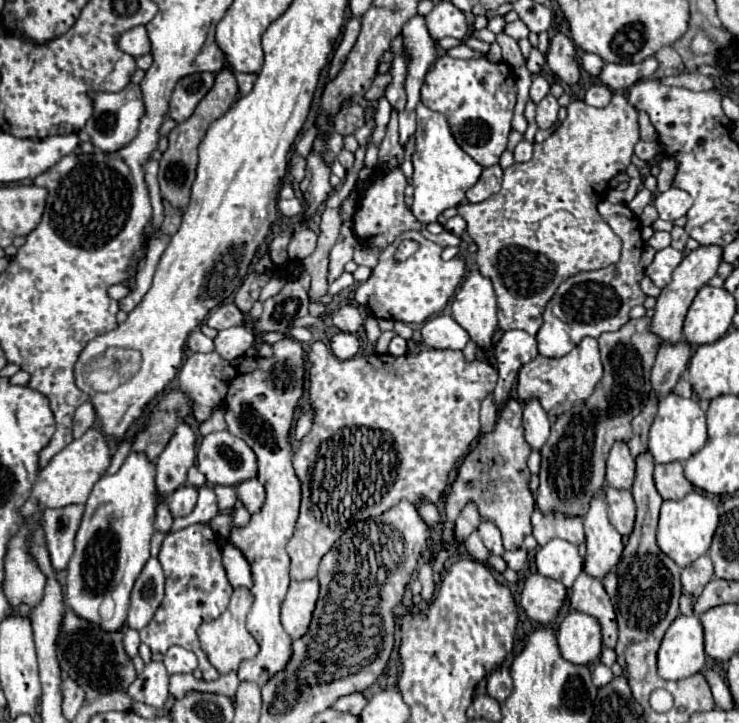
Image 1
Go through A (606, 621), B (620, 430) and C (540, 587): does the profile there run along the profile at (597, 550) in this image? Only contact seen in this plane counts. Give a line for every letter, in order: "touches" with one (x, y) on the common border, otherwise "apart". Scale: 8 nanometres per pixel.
A: touches (591, 576)
B: touches (590, 501)
C: apart

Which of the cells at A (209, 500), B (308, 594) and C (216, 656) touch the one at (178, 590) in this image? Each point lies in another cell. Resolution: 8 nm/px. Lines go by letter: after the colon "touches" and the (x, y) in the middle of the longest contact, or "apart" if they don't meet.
A: touches (190, 525)
B: apart
C: touches (199, 638)

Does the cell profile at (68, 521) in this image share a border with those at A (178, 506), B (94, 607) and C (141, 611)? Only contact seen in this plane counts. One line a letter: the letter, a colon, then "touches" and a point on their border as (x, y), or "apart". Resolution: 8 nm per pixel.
A: apart
B: touches (74, 537)
C: apart

